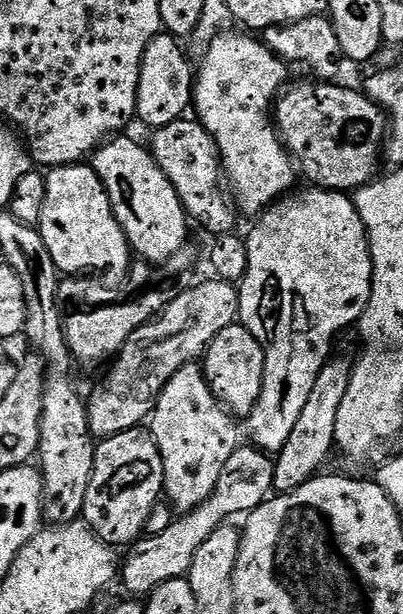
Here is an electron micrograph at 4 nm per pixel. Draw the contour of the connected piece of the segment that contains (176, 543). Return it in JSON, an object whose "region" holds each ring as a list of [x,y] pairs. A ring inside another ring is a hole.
{"region":[[[237,448],[234,456],[226,460],[226,468],[218,480],[216,490],[212,493],[201,506],[181,513],[166,528],[166,532],[149,534],[141,537],[127,551],[128,559],[125,557],[122,562],[122,582],[129,590],[129,595],[147,596],[152,593],[158,584],[166,584],[166,580],[183,578],[187,575],[190,564],[194,560],[194,552],[210,540],[210,536],[215,530],[220,529],[229,521],[231,514],[247,516],[268,501],[274,490],[274,468],[275,461],[262,450],[255,448]]]}

